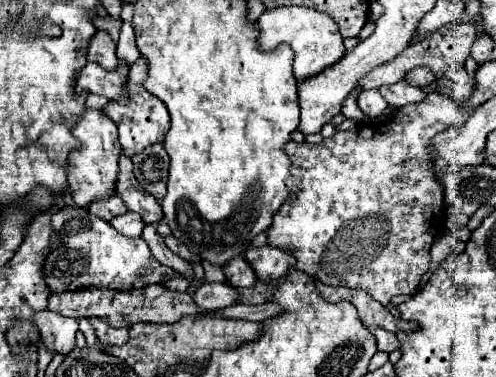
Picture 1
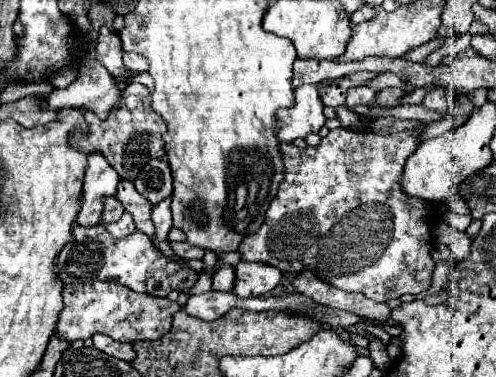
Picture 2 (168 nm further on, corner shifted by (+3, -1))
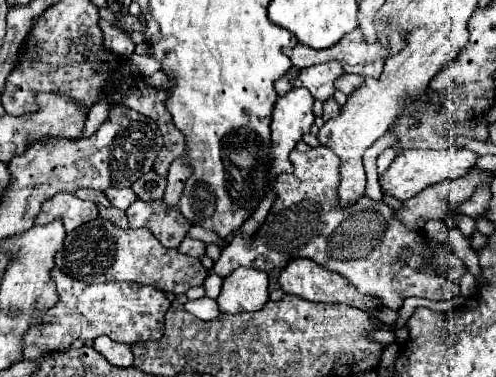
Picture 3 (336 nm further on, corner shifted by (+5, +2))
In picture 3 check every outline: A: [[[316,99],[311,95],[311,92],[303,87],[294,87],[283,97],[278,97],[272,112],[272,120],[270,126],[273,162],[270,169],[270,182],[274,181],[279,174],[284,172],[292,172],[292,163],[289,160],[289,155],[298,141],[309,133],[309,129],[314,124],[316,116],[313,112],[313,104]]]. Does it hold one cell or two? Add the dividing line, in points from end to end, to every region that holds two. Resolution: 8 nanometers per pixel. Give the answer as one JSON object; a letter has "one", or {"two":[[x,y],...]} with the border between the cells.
{"A":"one"}

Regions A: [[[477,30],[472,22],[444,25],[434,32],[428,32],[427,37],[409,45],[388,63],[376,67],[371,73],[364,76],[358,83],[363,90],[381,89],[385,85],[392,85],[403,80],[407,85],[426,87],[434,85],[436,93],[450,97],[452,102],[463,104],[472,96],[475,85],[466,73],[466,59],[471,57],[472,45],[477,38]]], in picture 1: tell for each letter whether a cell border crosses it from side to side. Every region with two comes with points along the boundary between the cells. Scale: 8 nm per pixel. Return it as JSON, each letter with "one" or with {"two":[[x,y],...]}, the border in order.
{"A":{"two":[[403,79],[412,68],[425,66],[433,75],[433,83]]}}

